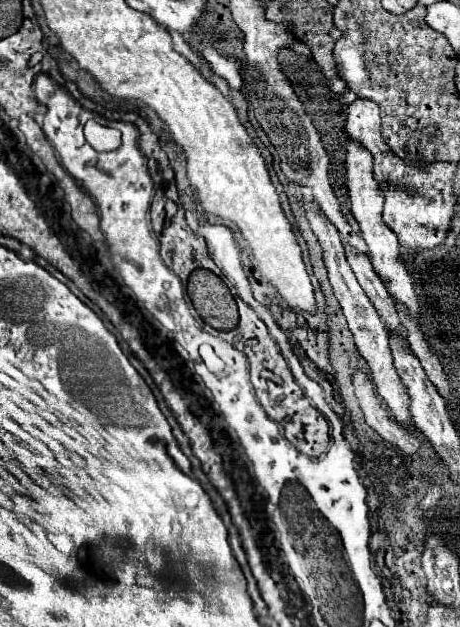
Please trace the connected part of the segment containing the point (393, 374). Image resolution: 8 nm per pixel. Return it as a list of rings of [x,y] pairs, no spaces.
[[[303,199],[305,203],[305,211],[307,211],[307,217],[309,217],[309,223],[311,223],[311,229],[317,233],[319,237],[319,243],[325,251],[325,265],[327,265],[327,273],[329,273],[329,283],[333,287],[333,293],[343,309],[343,315],[347,319],[347,325],[355,337],[355,345],[361,353],[361,357],[367,361],[369,365],[369,371],[371,371],[371,379],[377,387],[377,393],[379,397],[387,403],[387,407],[391,409],[393,417],[397,423],[401,423],[403,427],[411,429],[411,431],[417,431],[415,425],[413,425],[413,417],[411,417],[411,411],[409,411],[409,405],[411,405],[411,397],[407,393],[407,387],[403,385],[395,365],[393,365],[393,355],[391,355],[391,349],[389,349],[389,331],[385,329],[385,323],[381,321],[381,317],[377,315],[375,307],[371,305],[371,301],[367,299],[365,291],[361,289],[361,285],[357,283],[347,259],[345,259],[345,249],[341,245],[341,239],[339,239],[339,231],[327,221],[327,217],[319,215],[317,209],[313,207],[313,203],[309,199]]]

